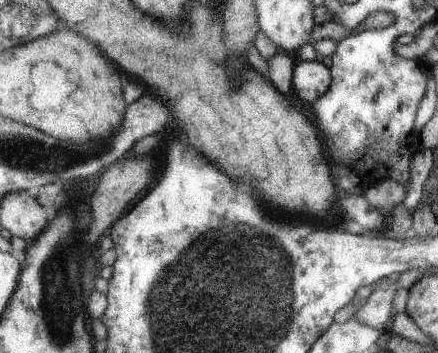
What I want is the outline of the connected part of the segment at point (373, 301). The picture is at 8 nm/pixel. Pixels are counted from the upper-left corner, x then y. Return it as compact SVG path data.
M392 273L390 278L384 278L378 289L370 294L365 305L354 313L354 317L372 328L384 330L388 319L392 317L392 298L399 289L399 276L400 273Z

